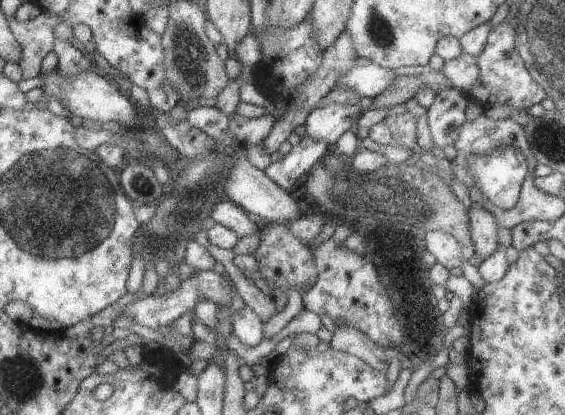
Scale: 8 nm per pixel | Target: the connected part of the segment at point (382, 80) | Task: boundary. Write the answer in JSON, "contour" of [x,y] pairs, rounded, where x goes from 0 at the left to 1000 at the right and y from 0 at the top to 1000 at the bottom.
{"contour":[[[658,149],[655,157],[632,157],[616,176],[605,178],[596,195],[595,210],[614,210],[634,222],[639,236],[667,236],[701,200],[706,183],[696,171],[673,154]]]}

